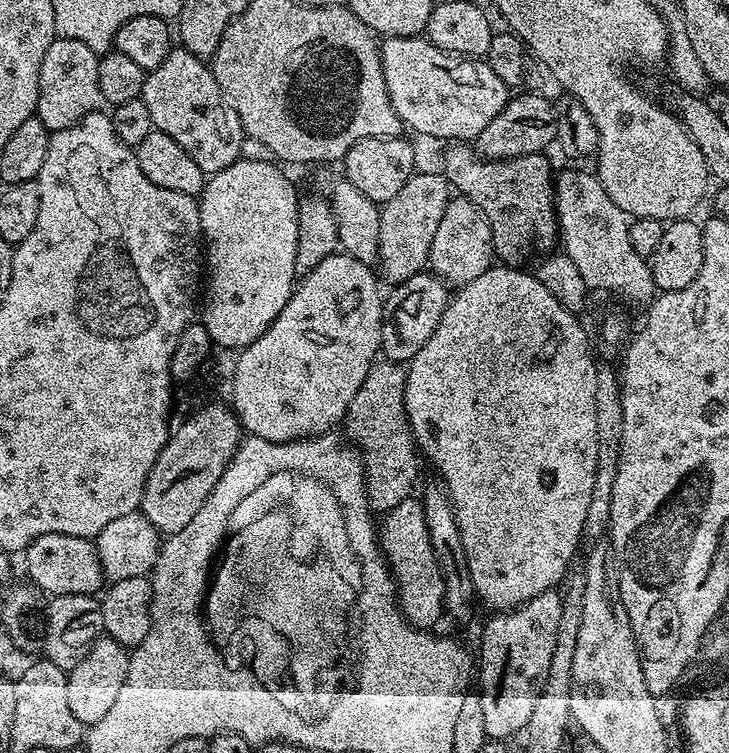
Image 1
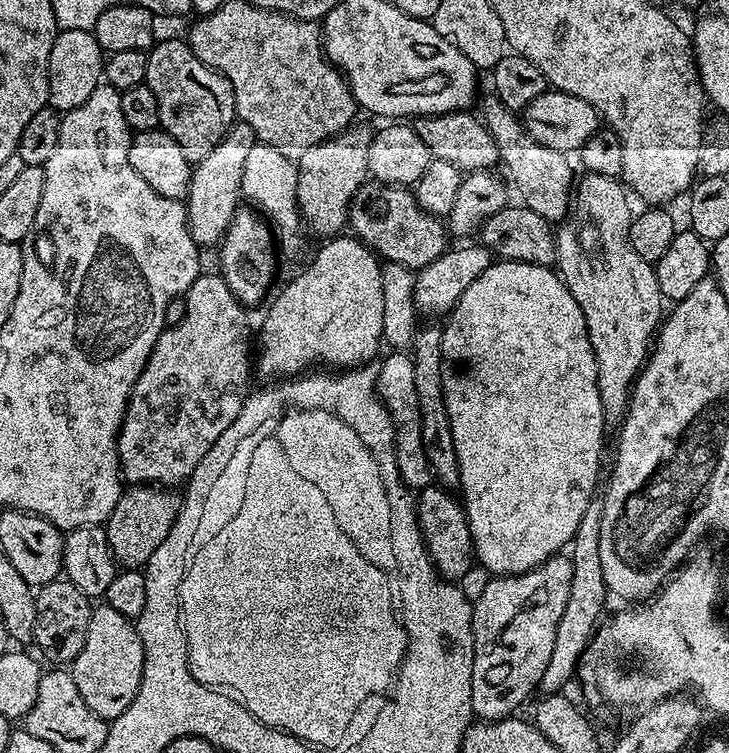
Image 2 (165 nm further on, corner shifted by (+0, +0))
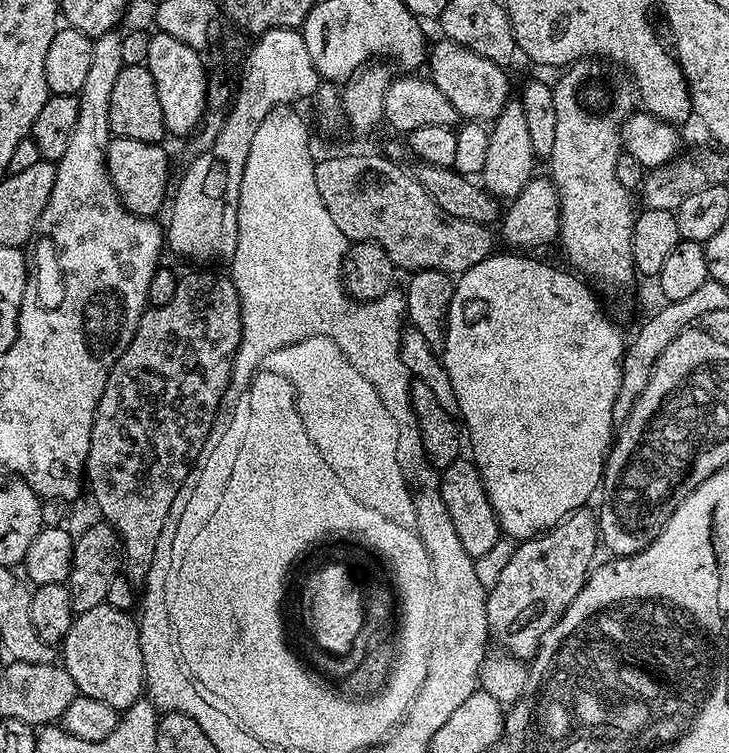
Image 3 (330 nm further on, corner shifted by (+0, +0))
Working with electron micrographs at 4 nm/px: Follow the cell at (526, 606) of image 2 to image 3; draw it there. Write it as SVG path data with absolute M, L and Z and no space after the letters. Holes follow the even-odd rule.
M591 507L579 508L577 512L572 512L560 524L555 524L549 532L544 532L540 536L535 536L533 540L526 540L515 545L513 557L502 569L502 574L498 577L492 588L487 589L488 605L486 614L488 615L488 634L493 641L501 644L503 651L507 655L517 658L531 658L540 649L540 643L546 633L548 633L558 621L562 614L574 602L578 590L588 580L588 573L594 567L592 559L596 556L596 544L601 543L600 526L598 516L595 511L591 512Z

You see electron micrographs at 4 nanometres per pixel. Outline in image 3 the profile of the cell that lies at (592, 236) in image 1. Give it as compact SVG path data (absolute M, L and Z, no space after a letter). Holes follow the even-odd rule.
M440 38L437 44L433 43L426 61L426 72L434 86L438 86L442 94L446 94L457 117L465 121L491 122L508 105L509 73L490 62L490 58L482 58L482 54L474 54L474 50L466 50L466 46L458 42Z

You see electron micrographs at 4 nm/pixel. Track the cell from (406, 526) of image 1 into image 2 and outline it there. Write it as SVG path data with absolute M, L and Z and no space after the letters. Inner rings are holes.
M435 482L419 489L414 503L416 521L420 523L420 533L433 566L443 579L459 582L474 565L472 535L463 503L449 489L442 488Z

